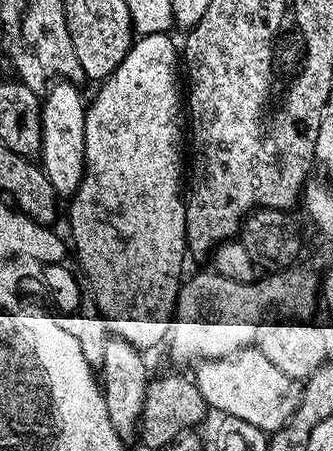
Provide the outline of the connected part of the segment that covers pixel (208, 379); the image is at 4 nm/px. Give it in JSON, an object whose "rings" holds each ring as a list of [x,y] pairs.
{"rings":[[[257,347],[240,349],[228,357],[219,357],[213,361],[201,361],[195,366],[194,380],[198,391],[202,391],[202,399],[206,399],[209,410],[220,412],[224,417],[242,419],[242,423],[251,423],[262,432],[269,435],[279,431],[292,418],[294,411],[298,411],[300,403],[301,382],[296,381],[279,367],[274,367]]]}

